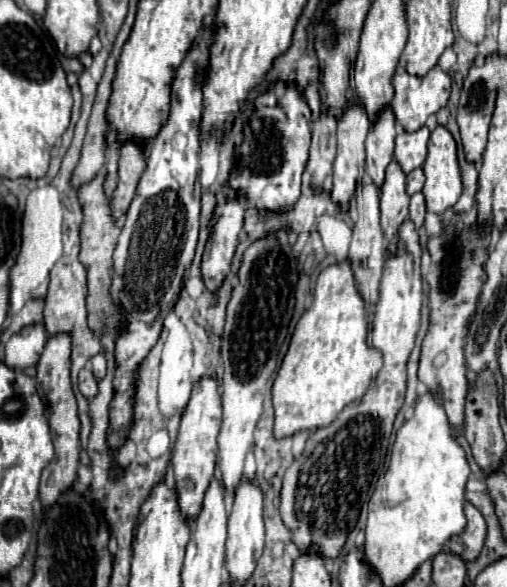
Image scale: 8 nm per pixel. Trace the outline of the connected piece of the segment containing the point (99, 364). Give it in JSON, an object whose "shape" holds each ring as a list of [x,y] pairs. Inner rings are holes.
{"shape":[[[97,354],[97,356],[91,358],[91,372],[93,372],[93,376],[97,378],[97,382],[103,380],[103,376],[105,376],[105,366],[107,366],[107,362],[105,362],[105,356],[103,356],[103,354]]]}

